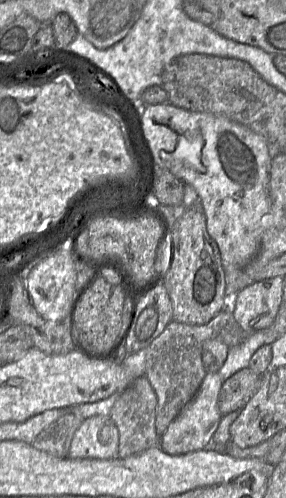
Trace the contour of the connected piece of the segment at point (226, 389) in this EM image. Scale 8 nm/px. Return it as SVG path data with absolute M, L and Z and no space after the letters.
M243 368L222 383L219 394L219 410L221 415L242 409L260 387L263 376Z

